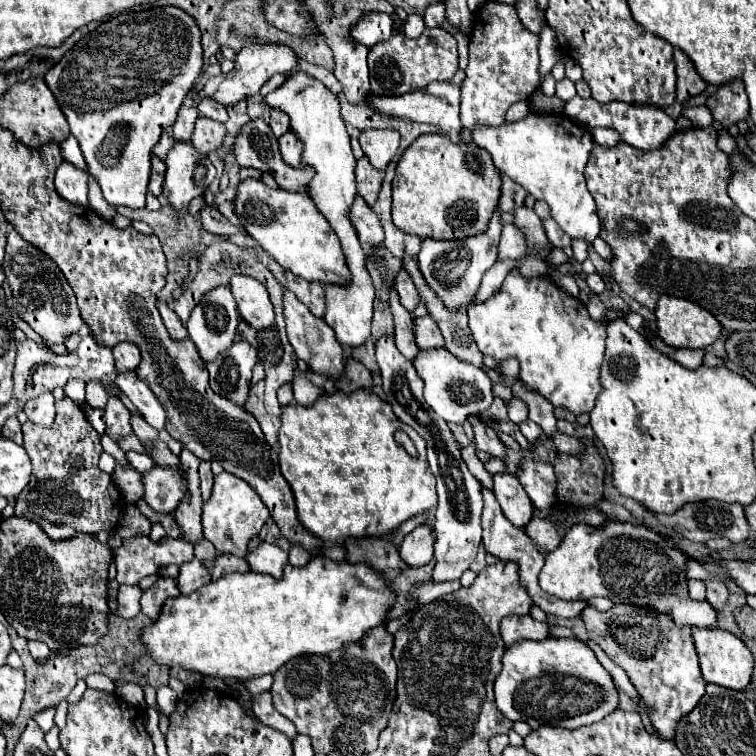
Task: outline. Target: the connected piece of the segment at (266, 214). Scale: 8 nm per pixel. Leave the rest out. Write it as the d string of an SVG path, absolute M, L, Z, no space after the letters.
M246 179L238 185L236 215L246 233L254 237L256 243L274 257L274 261L278 261L284 269L292 271L296 277L318 281L322 285L350 285L352 277L350 269L346 267L340 239L308 193L270 189L264 181Z

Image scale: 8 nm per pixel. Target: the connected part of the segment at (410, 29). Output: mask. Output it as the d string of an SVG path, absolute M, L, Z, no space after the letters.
M408 15L406 17L406 35L420 35L424 31L424 17L420 15Z

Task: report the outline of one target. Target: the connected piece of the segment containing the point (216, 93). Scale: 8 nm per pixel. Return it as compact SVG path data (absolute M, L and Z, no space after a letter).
M252 43L252 45L246 45L242 47L242 51L238 51L234 63L236 63L236 69L234 73L228 73L228 75L218 75L218 77L212 77L202 91L196 93L196 97L192 99L194 101L194 109L198 109L200 101L206 99L206 97L212 97L216 99L218 103L222 105L230 105L230 103L236 103L240 99L246 99L250 95L256 95L260 91L260 87L274 75L274 73L284 73L284 75L290 75L292 71L296 71L298 67L298 55L294 53L292 47L286 47L284 43Z

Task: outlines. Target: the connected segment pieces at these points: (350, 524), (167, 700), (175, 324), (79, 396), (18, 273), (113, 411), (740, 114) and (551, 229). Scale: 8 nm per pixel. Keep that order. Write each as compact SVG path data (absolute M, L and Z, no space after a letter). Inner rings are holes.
M338 391L334 395L320 397L310 407L302 407L297 403L282 407L278 443L280 471L296 497L298 519L310 533L324 541L344 545L348 539L392 533L416 513L436 509L436 481L428 467L424 439L394 415L390 403L382 401L370 391L354 391L352 395ZM396 429L404 429L410 439L416 441L418 457L410 457L404 447L394 441Z
M168 685L158 689L158 707L160 707L160 711L162 711L166 717L170 717L170 715L174 713L176 701L178 701L178 697L176 697L176 693L174 693Z
M158 303L158 311L160 311L160 315L162 315L162 319L164 319L164 325L166 325L166 329L168 329L168 333L170 333L170 337L172 339L186 339L188 337L188 331L186 331L186 327L184 327L184 323L178 319L178 315L174 315L174 311L166 305L166 303Z
M70 379L70 381L66 383L66 387L64 387L66 395L68 395L74 403L78 403L78 405L84 403L84 389L86 389L86 383L80 381L80 379Z
M16 229L8 233L6 257L2 271L12 285L12 307L20 319L24 319L44 341L64 343L72 333L82 327L82 317L76 305L76 295L70 289L70 283L58 269L58 265L38 247L24 241Z
M110 397L108 399L108 405L106 405L106 435L112 439L112 441L118 441L122 437L128 437L132 435L132 413L124 407L124 403L116 397Z
M734 79L730 83L720 85L706 101L706 107L712 111L714 119L728 129L740 119L748 117L748 99L744 91L742 79Z
M554 219L544 221L544 229L546 229L546 235L548 235L548 239L550 239L550 243L552 243L554 247L568 247L568 245L572 243L570 235L566 235L566 233L554 223Z

